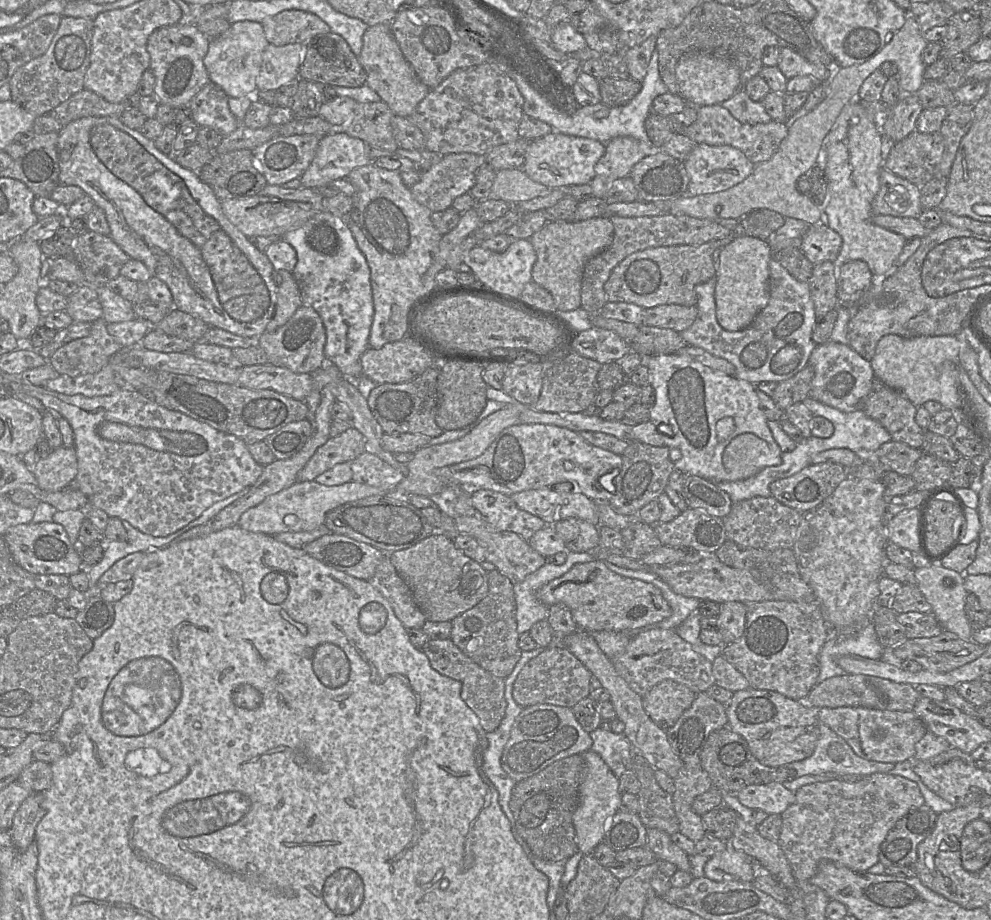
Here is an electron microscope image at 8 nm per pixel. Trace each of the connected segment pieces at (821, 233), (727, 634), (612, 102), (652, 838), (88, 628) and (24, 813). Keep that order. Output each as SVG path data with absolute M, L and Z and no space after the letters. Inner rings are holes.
M824 222L809 225L801 237L800 249L813 264L835 262L842 246L841 236Z
M725 602L721 604L717 616L717 631L722 644L730 644L738 640L746 625L747 604L742 602Z
M610 76L596 78L602 104L608 107L626 105L641 90L641 83L633 78L615 79Z
M648 829L647 846L656 855L658 860L668 861L677 869L690 872L689 856L671 839L671 835L663 830Z
M98 592L88 599L83 610L78 611L75 620L85 633L94 640L112 625L114 615L113 603L105 601Z
M32 793L19 807L14 815L13 823L9 829L14 844L20 850L25 850L35 840L36 828L44 816L44 810L41 807L43 793Z

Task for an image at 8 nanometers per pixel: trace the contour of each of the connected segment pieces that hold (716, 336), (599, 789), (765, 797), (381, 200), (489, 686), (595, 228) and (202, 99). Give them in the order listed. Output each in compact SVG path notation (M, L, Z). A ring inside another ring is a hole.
M772 257L769 262L769 301L753 322L745 329L727 331L723 329L716 317L715 287L716 276L695 286L697 297L697 317L694 323L686 330L680 332L687 345L695 346L707 352L724 358L736 368L735 376L754 385L763 381L780 382L793 377L809 362L813 349L817 346L812 339L812 332L816 321L815 307L810 295L808 282L795 279L789 272Z
M589 750L581 754L584 759L584 775L579 785L579 804L573 815L575 842L584 855L604 843L604 835L609 820L621 809L622 793L619 791L619 778L611 771L599 754Z
M782 783L750 785L736 795L744 806L752 810L763 810L768 815L781 815L795 802L795 793Z
M370 163L352 170L347 179L354 186L355 193L352 196L352 211L345 219L370 268L374 316L369 347L380 349L387 343L406 337L406 317L410 305L437 286L436 275L446 268L439 249L442 234L432 223L432 211L414 198L411 190L403 183L400 172Z
M451 638L430 639L421 650L426 654L433 669L461 682L461 698L478 716L482 728L486 732L497 729L505 716L507 706L504 679L492 675L472 661L453 643Z
M609 216L582 221L549 221L530 237L536 252L532 281L553 296L557 311L572 311L581 307L582 277L585 264L602 253L612 243L614 226Z
M209 81L188 105L192 121L199 127L212 128L223 137L231 134L243 123L231 112L228 99L219 86Z

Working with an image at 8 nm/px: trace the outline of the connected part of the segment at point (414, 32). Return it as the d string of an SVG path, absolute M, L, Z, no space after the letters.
M404 6L391 22L391 31L419 80L430 89L436 88L457 69L489 61L486 50L481 46L469 45L461 39L450 15L438 6Z

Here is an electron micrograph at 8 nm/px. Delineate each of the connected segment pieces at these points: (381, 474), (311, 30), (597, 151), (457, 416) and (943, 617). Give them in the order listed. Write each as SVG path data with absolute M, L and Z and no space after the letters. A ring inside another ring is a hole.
M363 452L351 462L352 481L364 483L383 490L392 489L403 479L404 474L374 454Z
M301 10L282 11L261 24L268 43L275 46L305 43L316 35L331 32L321 18Z
M552 131L530 141L522 169L532 180L549 189L588 184L594 178L595 165L604 153L605 145L597 140Z
M460 360L443 361L437 381L438 405L435 420L437 425L447 430L458 430L473 423L487 403L488 385L483 380L486 364Z
M930 564L923 568L915 568L917 587L932 607L936 617L945 631L952 632L965 641L972 640L972 629L965 613L967 590L963 586L964 575L944 568L940 564Z

